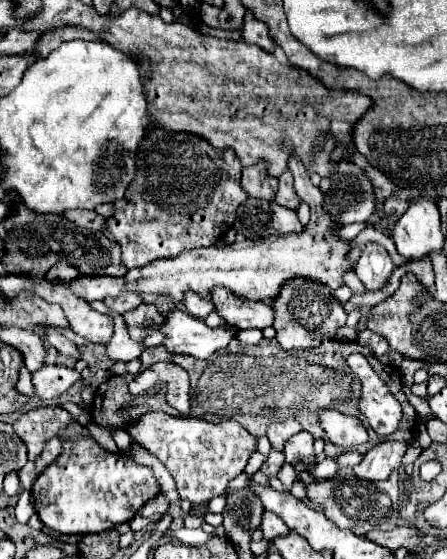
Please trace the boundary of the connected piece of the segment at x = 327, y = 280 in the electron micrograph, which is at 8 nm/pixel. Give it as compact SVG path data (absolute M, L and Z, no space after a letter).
M298 158L290 160L290 172L294 176L296 194L310 206L312 218L302 234L286 234L286 236L270 236L262 240L240 240L230 246L208 246L196 248L190 252L180 252L176 258L158 258L142 268L128 270L120 278L112 276L78 276L70 282L72 292L86 300L88 304L94 300L104 300L108 296L118 296L120 292L144 292L144 294L160 294L170 296L174 304L184 302L184 294L188 290L196 292L204 300L212 300L212 288L222 286L228 288L234 296L258 302L272 302L278 298L282 284L292 278L314 280L332 290L340 288L342 276L354 270L354 262L348 260L350 246L346 240L338 238L334 232L340 230L340 222L332 218L322 208L322 192L310 182L310 176L304 164Z

